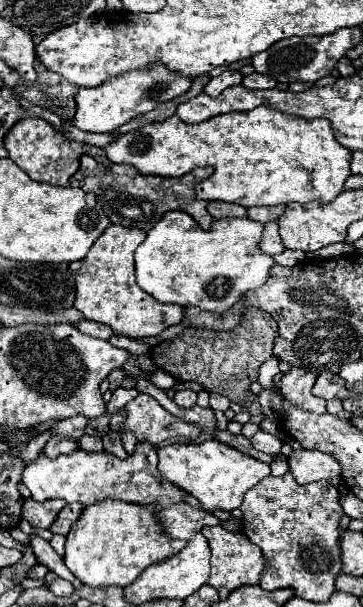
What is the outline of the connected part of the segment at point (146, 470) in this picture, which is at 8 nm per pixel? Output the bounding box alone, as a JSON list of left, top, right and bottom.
[22,442,182,510]

